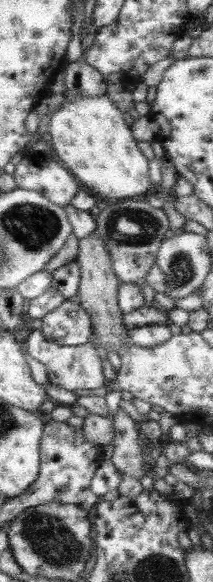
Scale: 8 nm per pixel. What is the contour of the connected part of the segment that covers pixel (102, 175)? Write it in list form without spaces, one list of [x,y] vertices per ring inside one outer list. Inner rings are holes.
[[[107,97],[99,98],[88,98],[88,99],[79,99],[74,103],[68,103],[67,100],[64,102],[64,106],[60,108],[53,116],[51,123],[49,124],[49,144],[53,147],[53,152],[56,153],[61,160],[65,162],[65,167],[69,168],[80,180],[82,185],[85,188],[89,188],[98,198],[101,200],[108,200],[111,198],[115,199],[124,199],[124,198],[134,198],[134,196],[148,196],[148,194],[153,194],[155,191],[159,191],[154,181],[152,181],[152,176],[150,176],[150,160],[146,158],[146,154],[140,150],[138,146],[138,140],[134,138],[132,134],[132,128],[130,124],[126,122],[124,118],[124,112]]]

